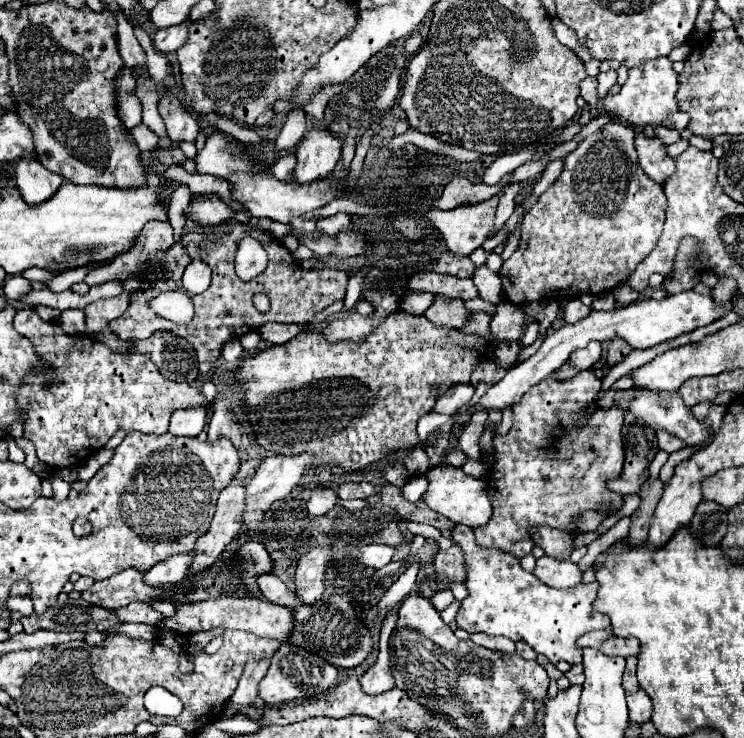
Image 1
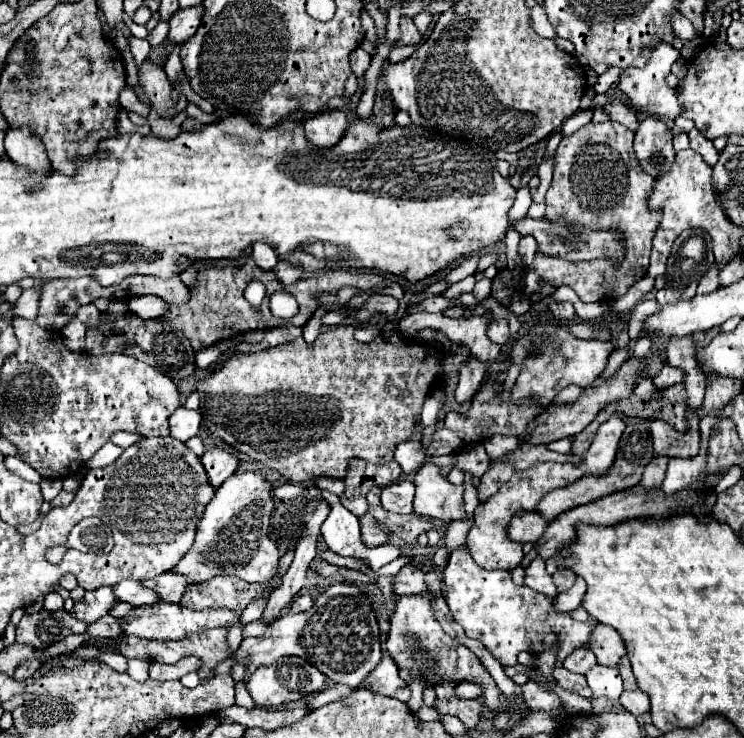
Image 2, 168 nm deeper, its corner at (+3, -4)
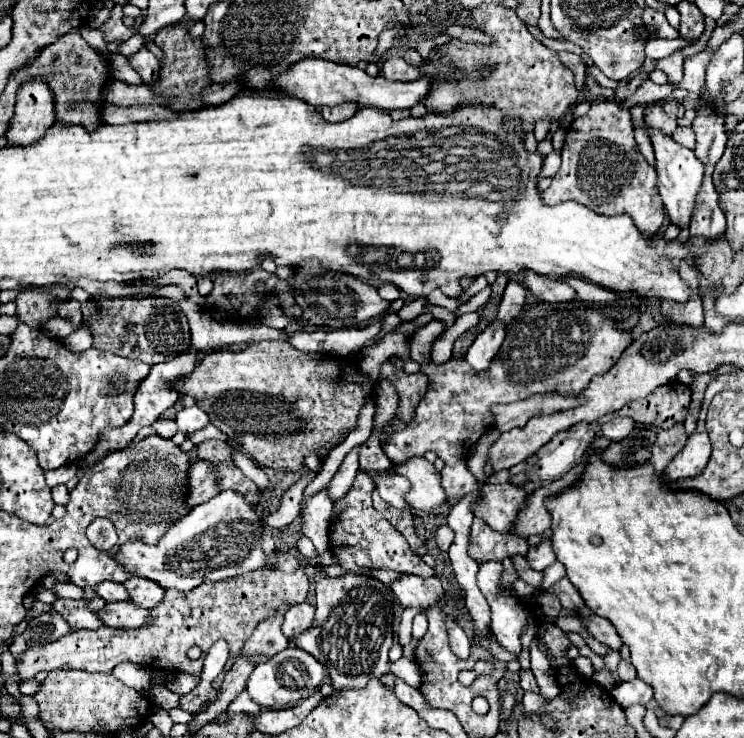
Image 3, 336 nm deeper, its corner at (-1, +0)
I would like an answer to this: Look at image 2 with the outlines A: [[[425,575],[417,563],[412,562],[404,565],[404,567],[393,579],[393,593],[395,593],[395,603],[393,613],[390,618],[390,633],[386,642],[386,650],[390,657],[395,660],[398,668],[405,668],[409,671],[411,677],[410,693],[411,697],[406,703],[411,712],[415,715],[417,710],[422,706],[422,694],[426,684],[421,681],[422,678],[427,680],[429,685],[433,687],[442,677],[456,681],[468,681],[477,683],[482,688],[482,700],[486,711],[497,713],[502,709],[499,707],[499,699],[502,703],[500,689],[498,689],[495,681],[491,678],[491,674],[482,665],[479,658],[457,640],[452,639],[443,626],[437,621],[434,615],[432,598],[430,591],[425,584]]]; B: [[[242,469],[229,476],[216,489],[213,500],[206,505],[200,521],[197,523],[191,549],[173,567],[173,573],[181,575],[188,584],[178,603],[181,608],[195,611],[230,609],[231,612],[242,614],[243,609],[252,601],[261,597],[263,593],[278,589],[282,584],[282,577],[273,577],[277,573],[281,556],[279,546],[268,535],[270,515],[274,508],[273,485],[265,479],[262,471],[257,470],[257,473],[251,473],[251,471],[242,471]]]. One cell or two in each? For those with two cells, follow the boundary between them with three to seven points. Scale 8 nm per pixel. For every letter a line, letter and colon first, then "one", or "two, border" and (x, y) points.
A: two, border (429, 593), (419, 592), (396, 596)
B: two, border (272, 577), (264, 582), (248, 582), (237, 576), (215, 575), (188, 585)

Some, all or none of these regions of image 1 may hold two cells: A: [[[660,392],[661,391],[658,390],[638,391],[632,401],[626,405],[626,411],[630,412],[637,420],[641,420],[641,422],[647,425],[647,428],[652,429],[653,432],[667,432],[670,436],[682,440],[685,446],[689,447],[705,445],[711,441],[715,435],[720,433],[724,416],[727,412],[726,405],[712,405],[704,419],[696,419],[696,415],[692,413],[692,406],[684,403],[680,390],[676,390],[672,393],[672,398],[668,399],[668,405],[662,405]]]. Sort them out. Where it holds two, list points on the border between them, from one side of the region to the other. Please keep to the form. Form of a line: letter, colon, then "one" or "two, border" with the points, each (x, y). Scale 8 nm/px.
A: one

